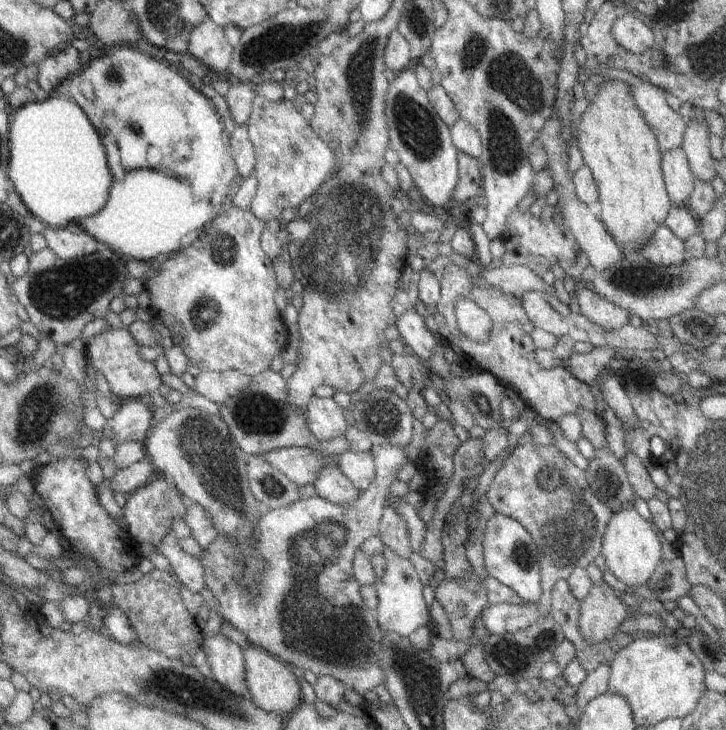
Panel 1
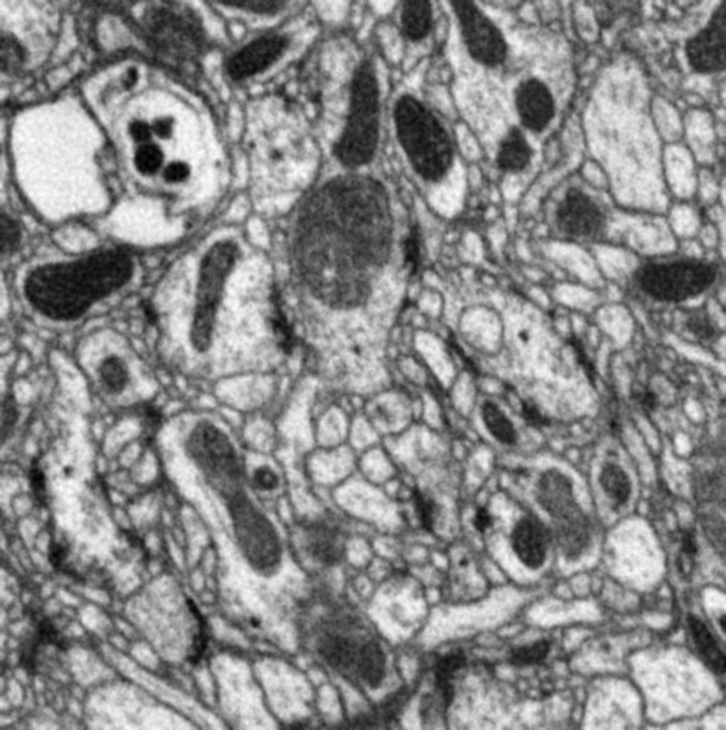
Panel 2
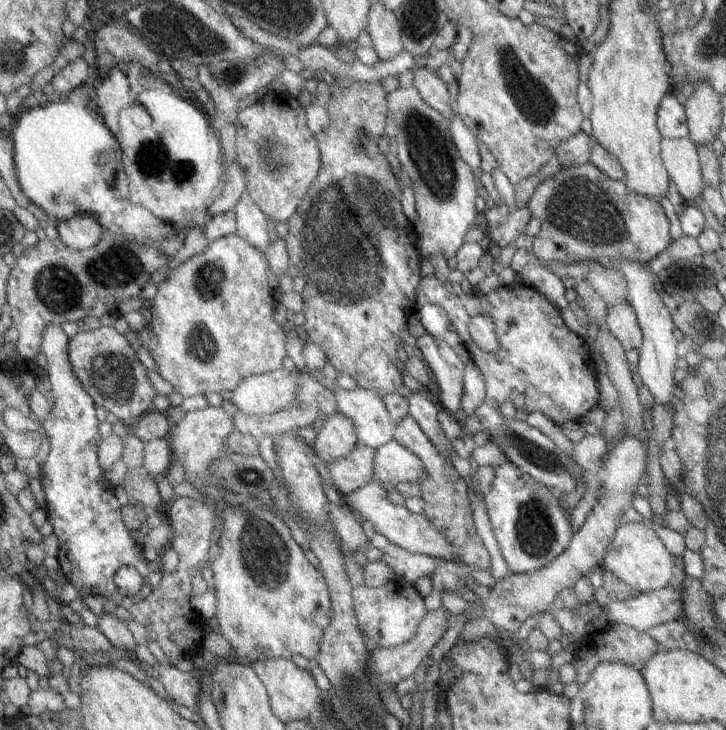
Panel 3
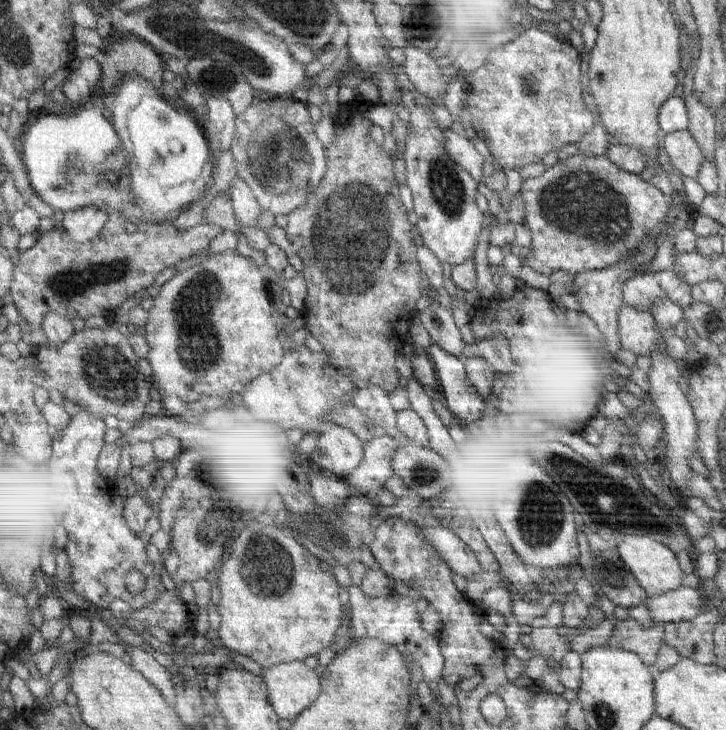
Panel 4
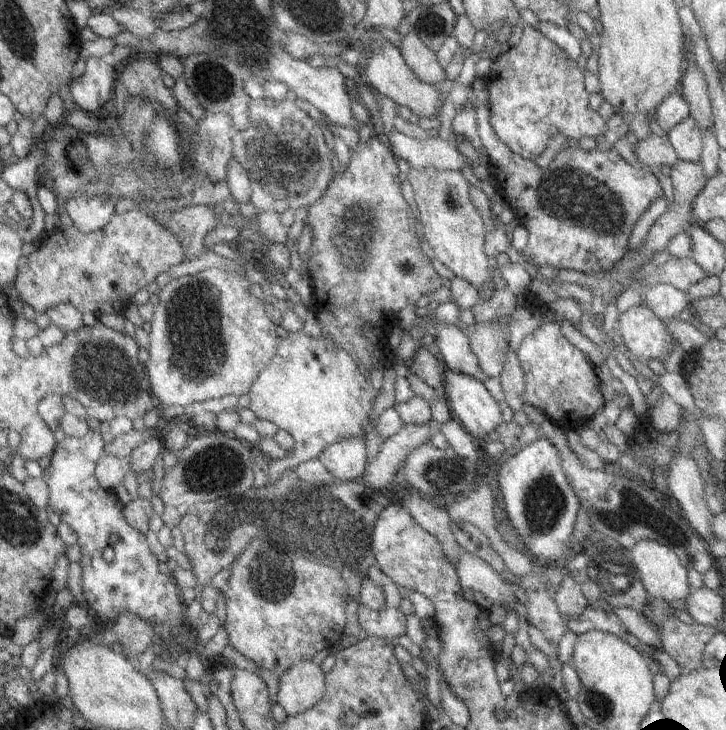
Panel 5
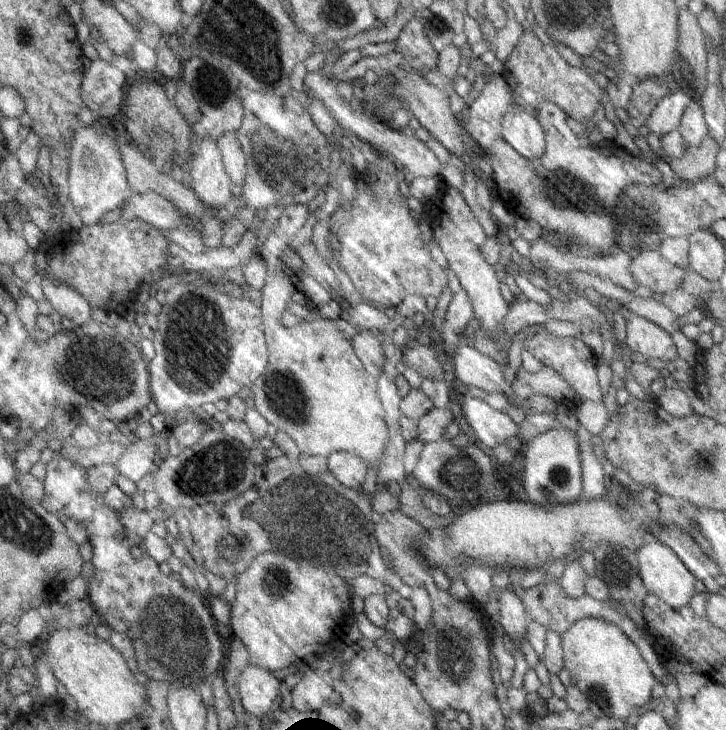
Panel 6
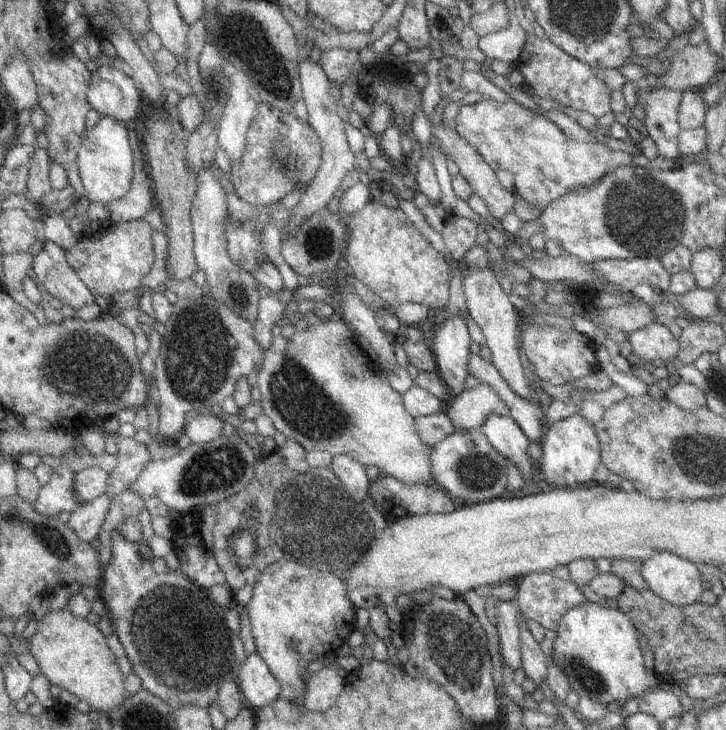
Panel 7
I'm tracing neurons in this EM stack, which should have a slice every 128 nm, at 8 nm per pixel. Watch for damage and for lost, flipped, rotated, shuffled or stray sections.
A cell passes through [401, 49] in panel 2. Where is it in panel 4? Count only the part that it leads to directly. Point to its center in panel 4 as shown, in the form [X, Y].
[389, 17]

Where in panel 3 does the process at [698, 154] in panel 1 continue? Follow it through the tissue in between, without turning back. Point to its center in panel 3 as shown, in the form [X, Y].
[703, 111]

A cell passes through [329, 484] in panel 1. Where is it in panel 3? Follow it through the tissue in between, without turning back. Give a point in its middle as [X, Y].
[369, 502]

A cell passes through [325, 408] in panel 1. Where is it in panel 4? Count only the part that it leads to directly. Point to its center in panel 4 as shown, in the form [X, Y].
[338, 450]

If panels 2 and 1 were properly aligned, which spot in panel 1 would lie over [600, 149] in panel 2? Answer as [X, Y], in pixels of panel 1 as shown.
[600, 149]

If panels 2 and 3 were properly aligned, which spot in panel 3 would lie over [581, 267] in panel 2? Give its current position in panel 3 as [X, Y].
[581, 267]

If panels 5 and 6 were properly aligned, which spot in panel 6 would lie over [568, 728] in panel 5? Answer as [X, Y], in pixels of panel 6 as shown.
[568, 728]

